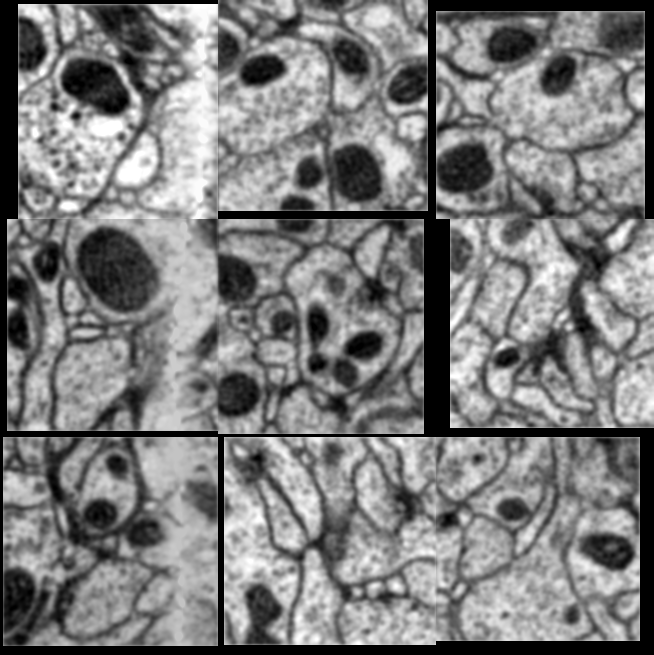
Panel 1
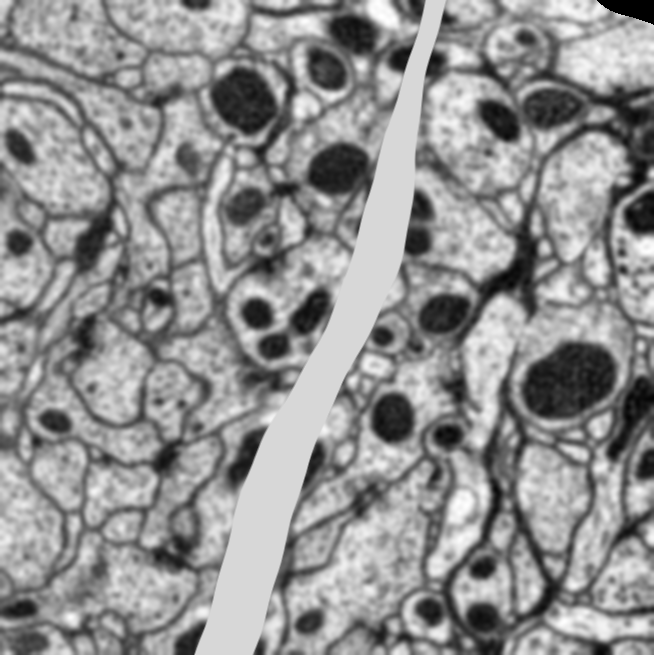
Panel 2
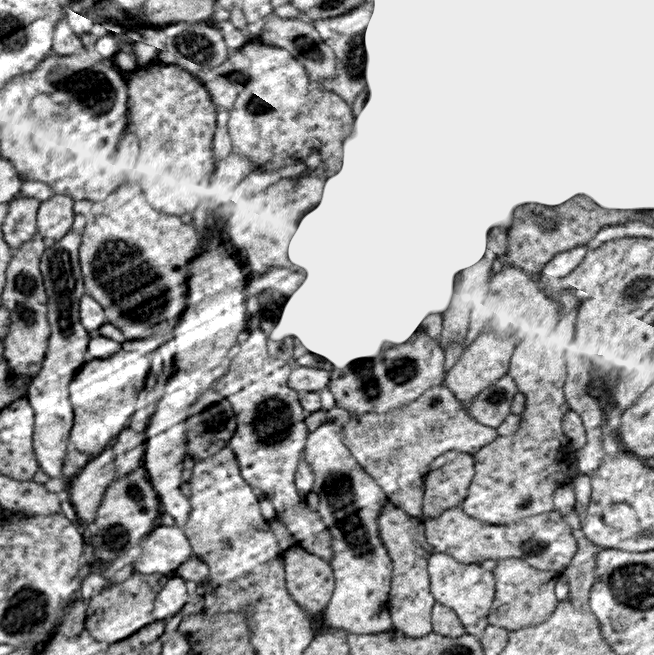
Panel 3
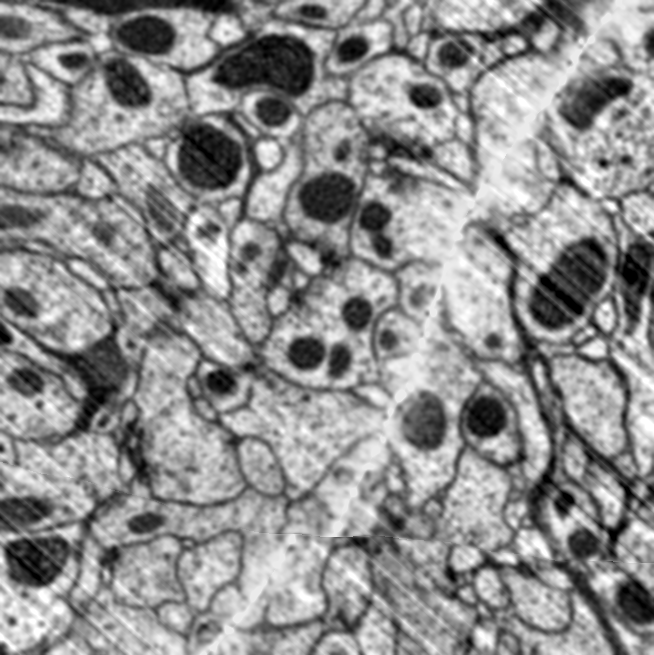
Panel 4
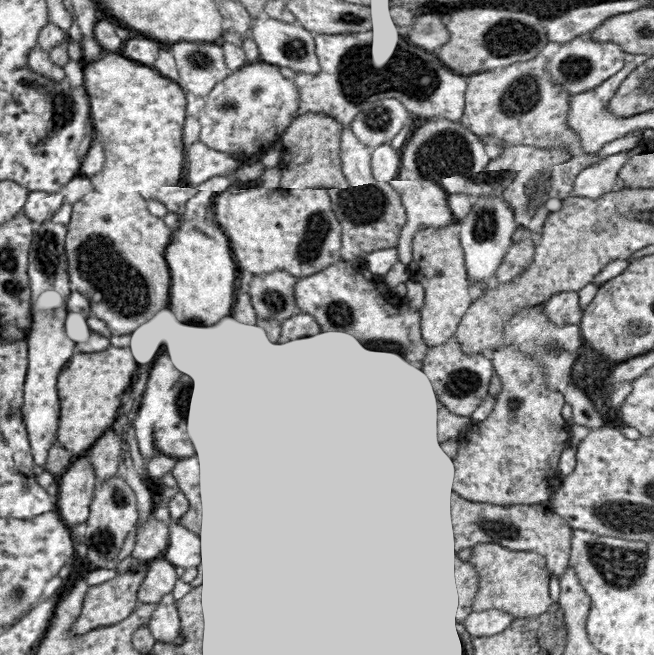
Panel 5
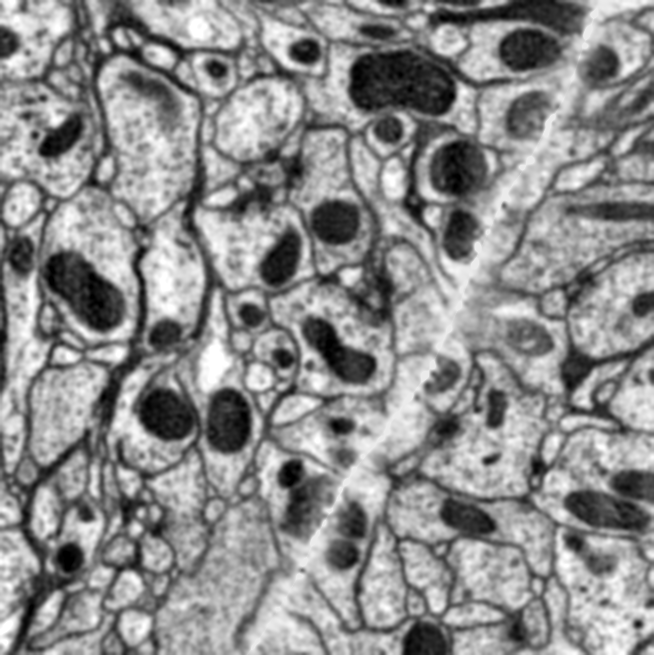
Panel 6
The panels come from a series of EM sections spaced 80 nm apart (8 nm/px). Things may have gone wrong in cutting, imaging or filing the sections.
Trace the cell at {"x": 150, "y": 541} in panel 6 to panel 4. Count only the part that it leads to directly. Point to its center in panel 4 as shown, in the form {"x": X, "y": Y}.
{"x": 466, "y": 557}

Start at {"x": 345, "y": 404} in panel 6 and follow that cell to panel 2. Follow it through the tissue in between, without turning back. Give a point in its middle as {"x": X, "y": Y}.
{"x": 211, "y": 353}

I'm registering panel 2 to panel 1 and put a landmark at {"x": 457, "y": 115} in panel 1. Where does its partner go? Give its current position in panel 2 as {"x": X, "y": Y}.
{"x": 271, "y": 56}

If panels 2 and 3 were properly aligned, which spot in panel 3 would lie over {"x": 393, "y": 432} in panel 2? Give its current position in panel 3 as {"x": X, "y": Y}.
{"x": 268, "y": 435}

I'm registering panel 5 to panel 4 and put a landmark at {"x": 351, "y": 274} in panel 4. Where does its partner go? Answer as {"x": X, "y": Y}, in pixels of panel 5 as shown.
{"x": 343, "y": 276}

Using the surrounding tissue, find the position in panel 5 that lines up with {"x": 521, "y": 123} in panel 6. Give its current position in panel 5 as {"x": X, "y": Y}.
{"x": 504, "y": 111}

